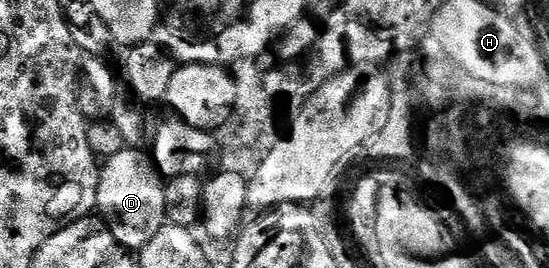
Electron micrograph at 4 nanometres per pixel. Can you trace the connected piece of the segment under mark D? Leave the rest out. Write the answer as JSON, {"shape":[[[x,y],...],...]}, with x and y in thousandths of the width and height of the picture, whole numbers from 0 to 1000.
{"shape":[[[233,545],[222,552],[217,575],[197,586],[182,646],[175,772],[182,817],[228,925],[255,933],[302,832],[302,675],[266,571],[262,582],[257,560]]]}

